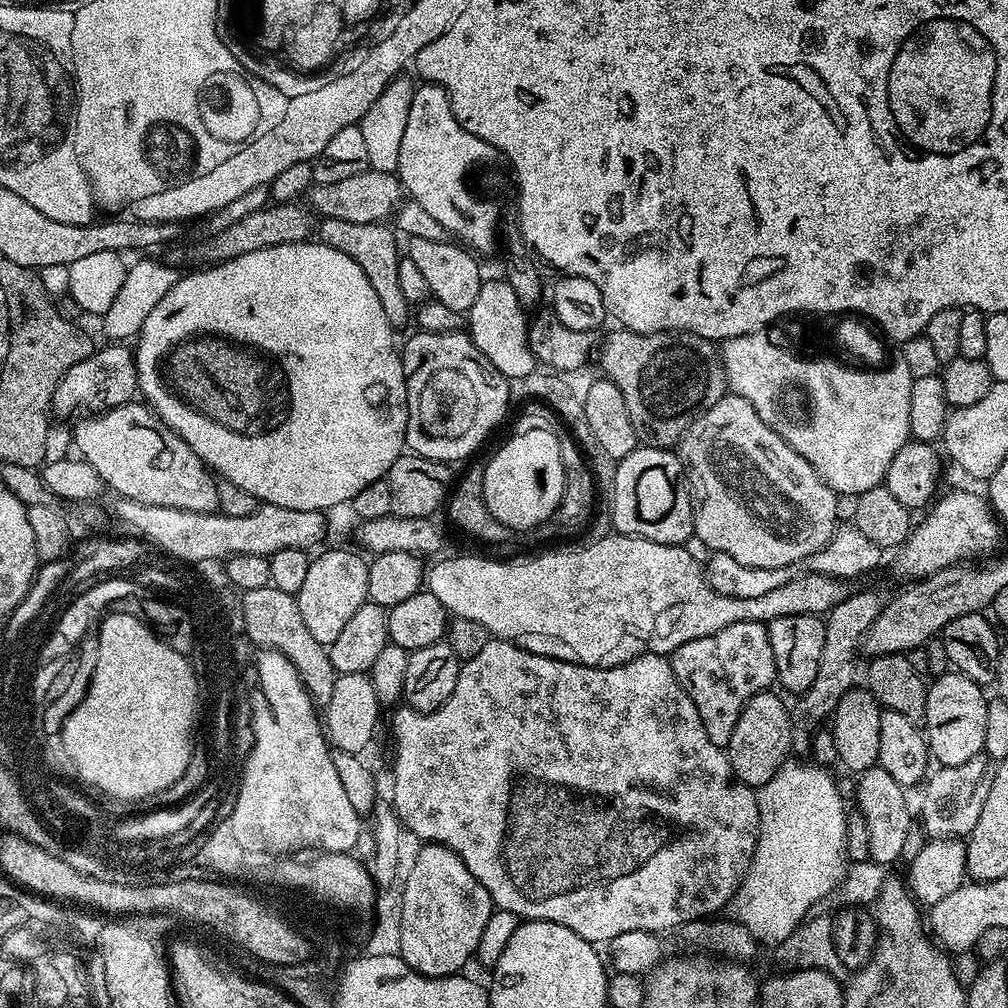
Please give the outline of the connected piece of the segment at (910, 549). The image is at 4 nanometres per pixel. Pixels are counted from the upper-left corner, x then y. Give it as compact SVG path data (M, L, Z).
M948 492L942 496L923 513L925 516L921 520L919 517L918 523L895 553L897 556L892 568L898 575L905 576L905 581L923 580L938 570L976 562L991 557L997 551L995 548L1000 544L1002 524L987 499L976 492Z

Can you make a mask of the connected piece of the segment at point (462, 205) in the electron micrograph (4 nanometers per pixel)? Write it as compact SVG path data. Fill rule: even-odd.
M424 82L413 87L410 115L406 118L406 130L402 134L395 171L400 178L400 187L414 202L418 202L418 206L425 208L433 218L438 218L449 233L457 232L461 236L459 239L476 254L488 252L498 244L498 229L501 227L500 180L492 173L496 168L496 159L498 153L493 144L462 130L442 86Z

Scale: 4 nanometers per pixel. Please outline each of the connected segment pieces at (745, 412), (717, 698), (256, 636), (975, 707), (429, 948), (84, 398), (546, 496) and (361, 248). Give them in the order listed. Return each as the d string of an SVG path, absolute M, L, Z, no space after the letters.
M725 394L721 400L714 402L714 406L710 406L710 410L702 413L688 427L686 434L680 439L678 455L680 463L684 466L684 475L688 481L688 493L692 499L692 531L698 538L702 538L702 542L706 542L706 546L712 552L730 554L730 558L734 558L734 562L742 562L742 566L781 568L791 564L799 565L806 557L813 556L818 550L825 548L832 535L836 533L838 493L821 478L814 470L814 466L810 466L810 462L806 462L806 458L802 458L802 454L795 452L775 430L766 426L766 422L762 422L762 418L758 418L754 406L750 406L750 402L746 402L746 398L735 394Z
M734 622L716 634L694 638L694 642L678 646L678 650L670 653L670 659L674 678L678 678L682 690L690 694L690 702L694 702L698 718L702 718L702 730L706 730L706 738L722 749L727 749L730 734L734 734L734 725L738 723L738 714L742 714L746 702L754 698L754 694L769 691L777 683L774 650L770 646L767 623L764 622Z
M271 586L262 590L246 590L239 597L242 618L245 620L245 634L253 645L260 648L273 648L281 652L298 670L312 703L317 709L324 710L330 702L337 672L328 657L328 649L322 642L317 642L310 634L306 622L302 622L302 610L298 610L298 602L290 594L282 594L282 590Z
M955 670L935 677L927 689L922 728L926 733L931 759L945 768L962 766L962 762L970 762L970 758L981 755L986 742L986 706L989 701L989 697L984 696L985 689Z
M425 843L402 894L402 946L398 955L423 976L455 976L469 959L473 959L478 938L490 922L494 905L484 886L466 870L454 850L441 844Z
M112 342L107 346L109 348L97 347L86 358L82 358L82 362L74 362L74 366L66 370L54 390L52 412L55 415L75 417L87 412L99 414L105 409L131 404L137 399L136 357L133 349L120 342Z
M528 426L525 432L512 436L492 457L487 457L484 465L484 501L490 506L490 514L498 518L504 527L513 530L525 528L531 530L549 520L564 493L564 467L562 454L558 450L558 438L550 434L550 430L542 430L535 426Z
M323 218L318 224L318 240L334 250L342 250L342 254L354 258L358 266L362 266L362 274L370 278L370 286L374 286L374 294L378 294L378 302L382 302L382 310L386 310L390 326L394 330L400 330L407 326L408 320L410 324L410 305L406 294L402 294L402 278L398 278L398 262L402 248L401 245L400 248L396 245L397 233L391 227L388 229L388 226L384 222L371 224L345 222L342 218Z

